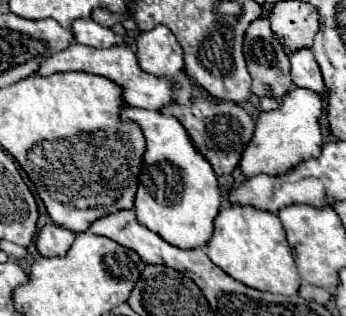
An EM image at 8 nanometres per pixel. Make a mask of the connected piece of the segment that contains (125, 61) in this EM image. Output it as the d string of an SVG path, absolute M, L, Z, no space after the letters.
M72 42L66 50L60 50L60 52L52 54L50 58L46 58L32 76L46 78L46 76L52 76L58 72L72 72L72 70L106 76L106 78L118 82L120 86L124 86L124 102L128 106L146 108L146 110L160 110L164 104L170 104L174 98L172 84L166 78L156 78L152 74L146 74L138 66L138 58L128 46L112 46L112 48L100 50L100 48L90 48L90 46L82 46L78 42Z

